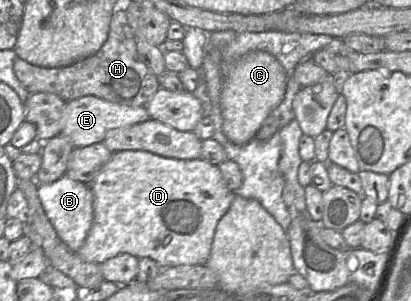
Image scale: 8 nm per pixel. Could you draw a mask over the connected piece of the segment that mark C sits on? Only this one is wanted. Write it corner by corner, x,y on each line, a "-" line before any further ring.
251,51
233,62
222,59
221,69
223,131
231,142
242,145
255,138
265,118
283,100
288,74
276,57
266,51

